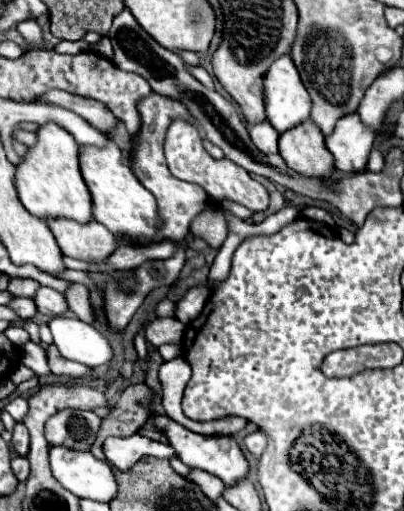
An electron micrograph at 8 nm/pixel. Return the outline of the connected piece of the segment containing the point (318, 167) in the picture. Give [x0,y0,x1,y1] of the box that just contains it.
[279,121,333,175]

